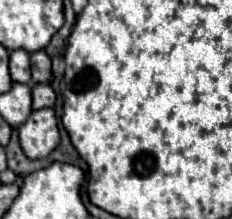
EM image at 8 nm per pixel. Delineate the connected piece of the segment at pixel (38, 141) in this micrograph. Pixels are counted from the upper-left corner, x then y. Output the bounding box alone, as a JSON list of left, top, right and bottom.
[19,109,61,159]

